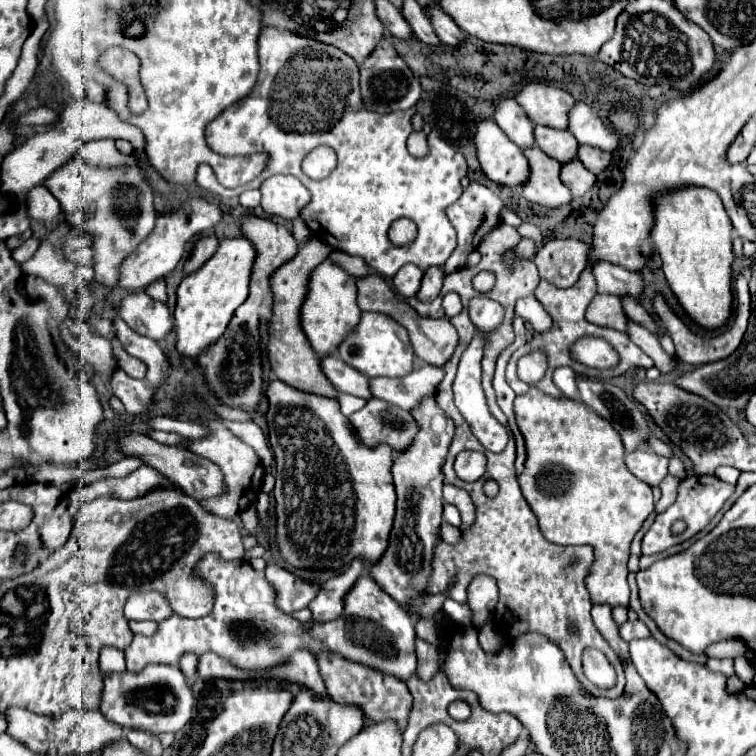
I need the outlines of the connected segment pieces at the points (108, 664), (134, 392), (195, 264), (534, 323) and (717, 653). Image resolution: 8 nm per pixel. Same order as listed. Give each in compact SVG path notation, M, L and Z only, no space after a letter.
M102 648L100 652L100 668L104 674L116 674L116 672L124 672L124 652L116 650L116 648Z
M120 368L114 372L110 380L110 392L116 398L120 398L120 402L124 404L130 416L144 414L152 406L152 398L154 398L154 390L146 386L144 380L134 380L126 376Z
M204 236L194 244L194 250L190 254L190 258L184 262L184 272L186 276L192 274L194 270L198 270L200 266L204 266L204 262L208 262L208 258L212 258L212 254L218 250L218 238L216 236Z
M524 296L516 302L516 314L522 316L534 330L546 330L552 326L552 318L544 312L544 306L534 296Z
M724 640L724 642L714 642L710 644L704 654L708 658L736 658L736 656L744 656L744 642L740 640Z

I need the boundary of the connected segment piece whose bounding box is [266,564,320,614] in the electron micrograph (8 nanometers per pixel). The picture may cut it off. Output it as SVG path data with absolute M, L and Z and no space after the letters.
M274 564L266 566L266 578L276 592L276 606L280 610L284 610L286 614L300 610L300 608L306 608L308 602L320 590L318 584L310 584L310 582L290 574L288 570L274 566Z

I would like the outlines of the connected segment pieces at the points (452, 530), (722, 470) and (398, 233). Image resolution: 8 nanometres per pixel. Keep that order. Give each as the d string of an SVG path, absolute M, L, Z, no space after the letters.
M443 523L440 528L440 536L445 542L454 545L461 540L461 530L447 523Z
M720 466L716 469L715 476L722 478L722 481L728 482L728 484L736 484L740 472L738 472L736 468L731 468L730 466Z
M400 218L396 222L392 222L390 226L390 242L394 246L404 246L404 244L410 244L414 238L416 238L416 224L408 218Z

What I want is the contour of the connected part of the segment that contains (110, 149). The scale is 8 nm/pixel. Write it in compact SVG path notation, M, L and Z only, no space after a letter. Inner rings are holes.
M92 140L90 144L84 144L82 150L82 160L90 166L100 166L100 168L116 168L116 166L140 166L138 160L130 154L124 156L116 150L114 140Z

